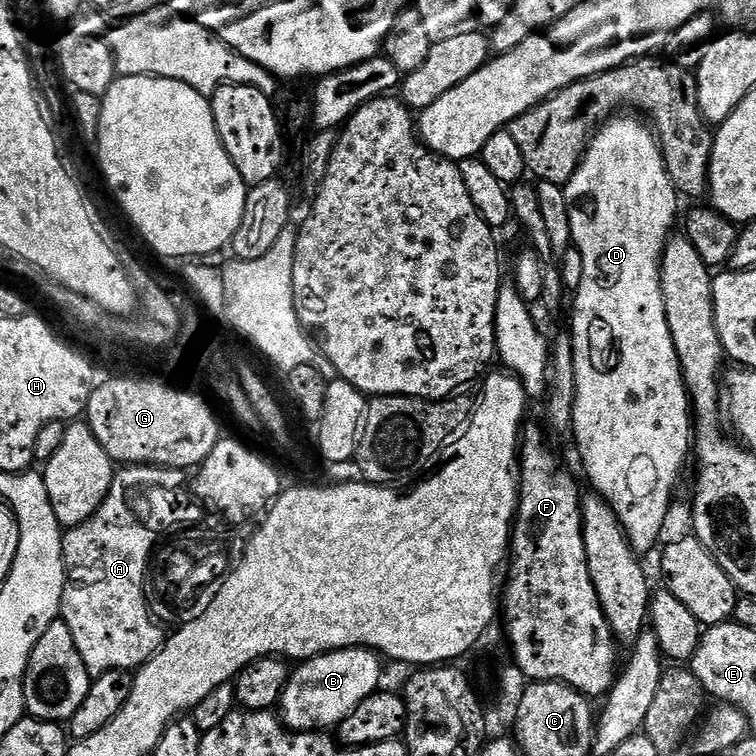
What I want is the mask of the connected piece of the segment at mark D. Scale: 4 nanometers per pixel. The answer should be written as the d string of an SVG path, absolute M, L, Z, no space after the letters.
M617 114L608 121L607 124L600 125L595 136L588 141L588 149L584 151L584 159L581 160L580 165L576 168L576 173L571 176L568 183L563 185L564 197L568 203L568 209L570 210L570 226L572 227L572 242L574 247L582 254L582 282L575 285L574 292L576 292L576 301L572 304L572 329L570 329L570 335L572 338L572 349L574 350L574 374L576 375L576 401L574 402L574 422L572 423L572 431L574 433L574 445L580 451L580 460L584 463L584 472L588 475L588 480L593 484L595 495L601 496L608 505L614 510L614 514L620 520L620 525L624 527L624 532L628 535L628 541L632 544L633 550L638 554L645 554L660 540L660 535L664 532L664 519L668 516L668 511L672 508L672 491L676 488L676 483L680 480L680 471L684 468L684 463L690 460L690 453L694 448L694 416L690 411L690 393L687 386L684 384L684 375L680 369L680 359L676 353L676 347L674 346L674 338L670 334L670 326L668 325L668 318L666 316L666 302L664 301L664 295L662 294L662 278L660 277L660 259L664 257L664 248L667 246L670 237L673 235L674 229L677 227L678 216L676 220L676 199L678 199L678 193L676 187L672 185L672 179L670 174L666 170L664 165L664 154L660 150L660 142L656 139L655 132L651 127L639 115L636 114Z

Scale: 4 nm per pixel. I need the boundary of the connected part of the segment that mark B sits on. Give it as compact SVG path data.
M355 646L326 652L305 660L291 673L278 705L278 715L290 732L335 729L366 697L377 691L381 657L375 651Z

